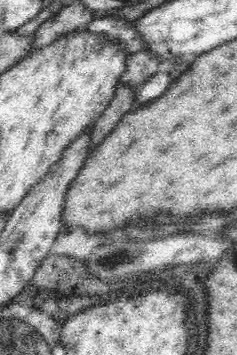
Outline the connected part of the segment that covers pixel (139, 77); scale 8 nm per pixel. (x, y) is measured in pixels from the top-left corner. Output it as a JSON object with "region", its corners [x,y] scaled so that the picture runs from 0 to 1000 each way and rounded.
{"region":[[[599,141],[553,152],[532,169],[532,192],[506,231],[557,248],[599,242],[633,217],[675,203],[675,172],[637,146]]]}

